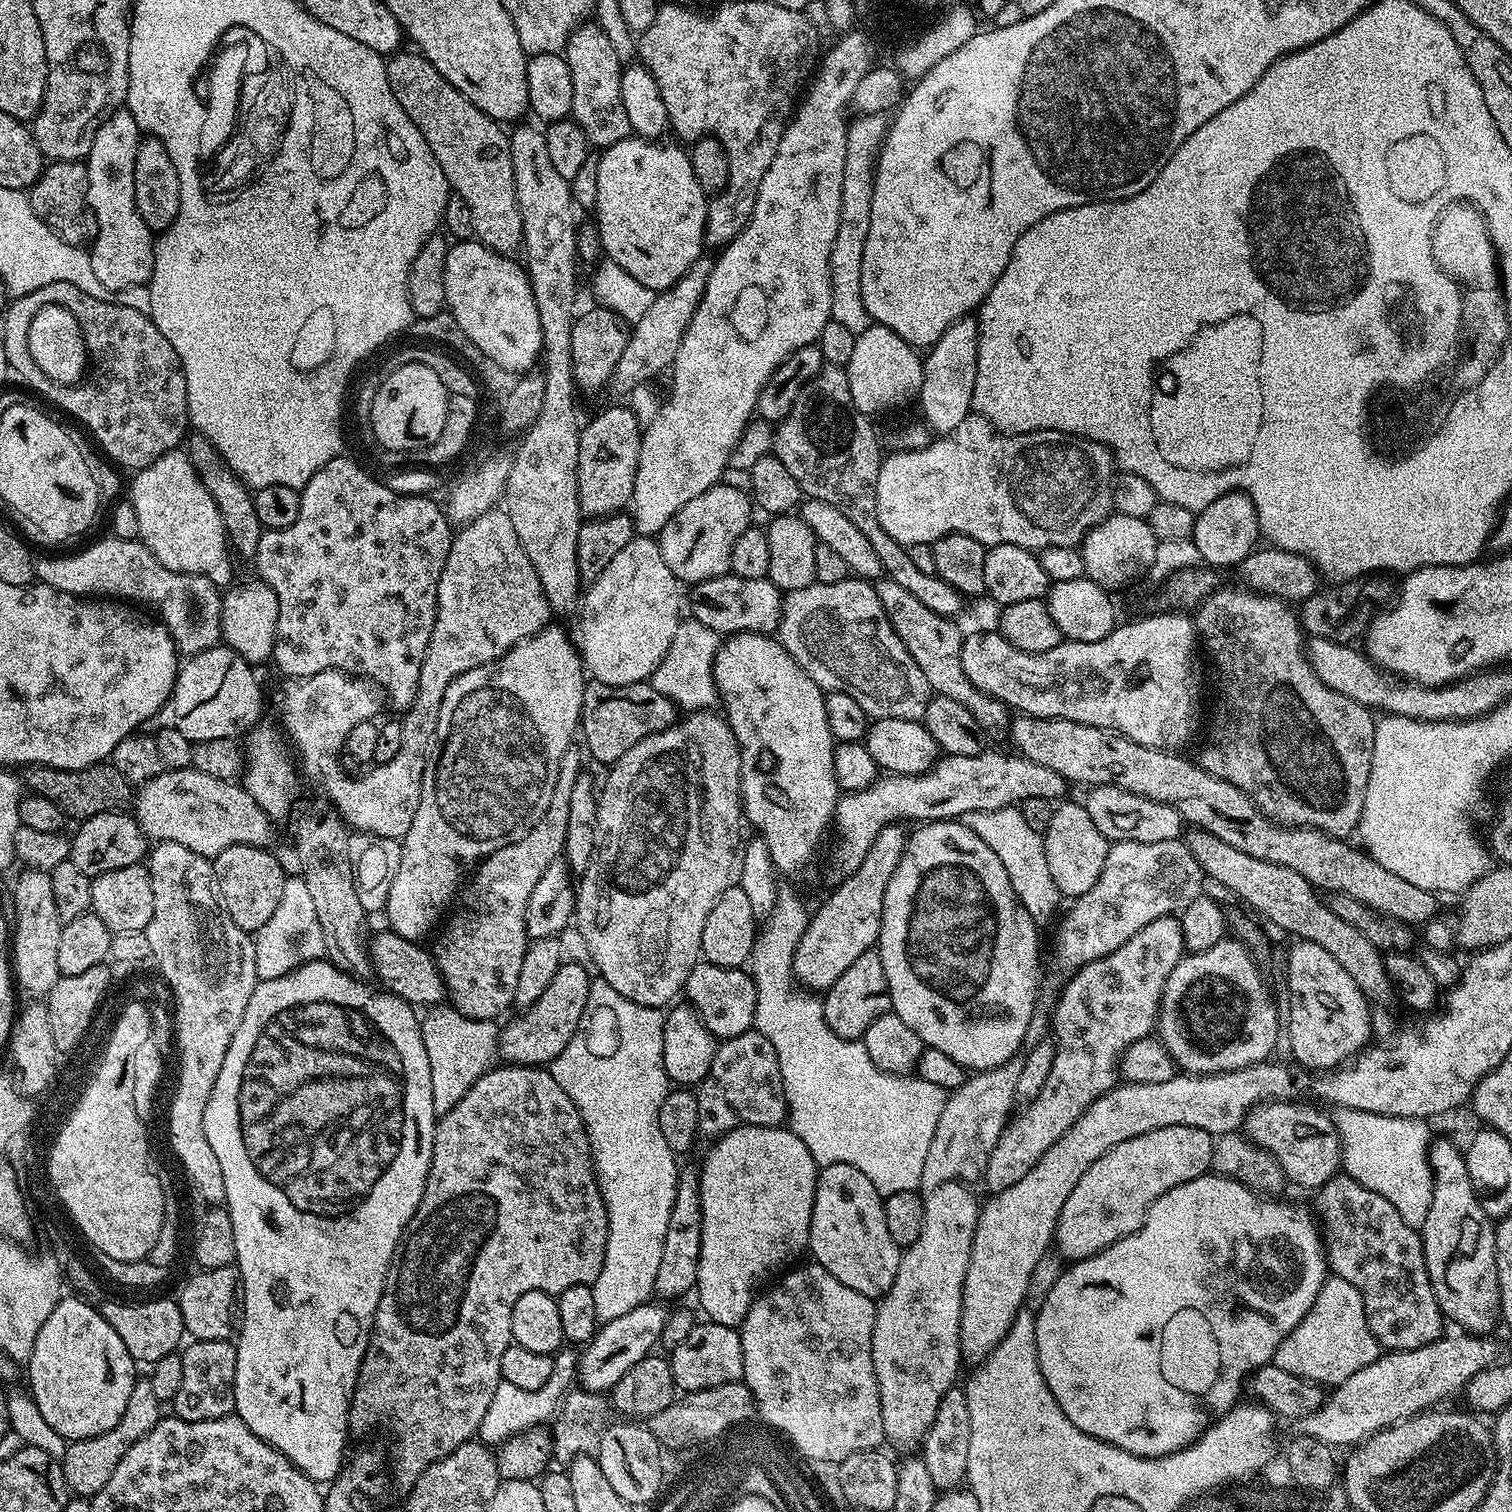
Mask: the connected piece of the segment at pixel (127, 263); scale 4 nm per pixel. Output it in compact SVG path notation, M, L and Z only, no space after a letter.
M117 110L108 115L94 134L94 146L86 158L88 169L88 208L94 221L90 253L95 277L112 291L147 285L154 266L154 233L142 222L134 206L134 154L142 133L134 114Z

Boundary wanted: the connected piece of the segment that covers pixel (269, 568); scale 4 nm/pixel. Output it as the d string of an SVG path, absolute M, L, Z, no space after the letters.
M347 454L335 456L330 462L326 462L326 466L322 466L322 470L318 470L318 474L314 474L314 478L310 478L310 482L304 485L300 493L300 517L294 523L285 528L270 528L260 533L260 541L258 542L258 550L254 557L254 565L256 564L255 575L270 586L270 590L274 590L274 594L278 594L278 630L276 631L276 645L272 651L271 663L276 664L276 668L280 672L285 672L288 678L306 677L318 674L319 671L330 671L336 669L340 672L345 672L349 676L370 678L371 682L382 690L386 697L387 703L393 704L399 710L407 710L414 702L416 691L418 690L418 674L422 674L422 662L426 658L426 650L430 646L430 634L434 630L434 622L436 621L436 599L438 598L438 578L442 578L442 570L446 566L446 558L450 554L450 546L452 545L452 538L454 535L453 529L450 527L450 521L446 515L445 509L440 508L435 504L434 499L427 495L419 496L401 496L394 490L388 488L387 483L383 479L375 480L362 465L356 460L351 460Z

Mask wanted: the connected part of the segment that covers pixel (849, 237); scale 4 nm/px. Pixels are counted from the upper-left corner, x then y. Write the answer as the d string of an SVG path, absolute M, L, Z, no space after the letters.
M857 115L849 123L846 138L845 169L842 176L841 209L839 211L838 231L830 256L831 268L831 312L832 319L860 335L872 321L862 301L862 253L866 237L870 232L870 206L873 205L873 178L875 160L884 142L890 123L887 115Z

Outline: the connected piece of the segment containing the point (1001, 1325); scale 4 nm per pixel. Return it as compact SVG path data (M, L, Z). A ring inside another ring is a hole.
M1251 1064L1238 1070L1229 1072L1215 1072L1209 1076L1194 1076L1191 1074L1177 1074L1170 1078L1170 1082L1142 1082L1131 1084L1127 1082L1117 1083L1102 1098L1098 1098L1034 1162L1034 1170L1026 1173L1026 1178L1014 1182L1007 1190L1002 1190L989 1195L986 1203L981 1207L978 1226L974 1230L974 1242L970 1250L970 1266L966 1270L966 1282L962 1290L962 1312L960 1314L960 1355L969 1365L975 1366L992 1353L994 1346L1006 1338L1014 1318L1025 1307L1030 1286L1030 1273L1038 1258L1049 1255L1054 1244L1056 1234L1056 1220L1062 1214L1062 1206L1066 1206L1066 1198L1070 1198L1074 1186L1078 1186L1078 1178L1102 1158L1118 1142L1126 1142L1130 1138L1138 1138L1138 1134L1150 1134L1150 1130L1162 1130L1162 1126L1194 1126L1198 1130L1206 1130L1214 1138L1237 1131L1243 1125L1246 1114L1256 1104L1262 1104L1269 1100L1290 1100L1297 1094L1296 1080L1292 1072L1284 1064Z

